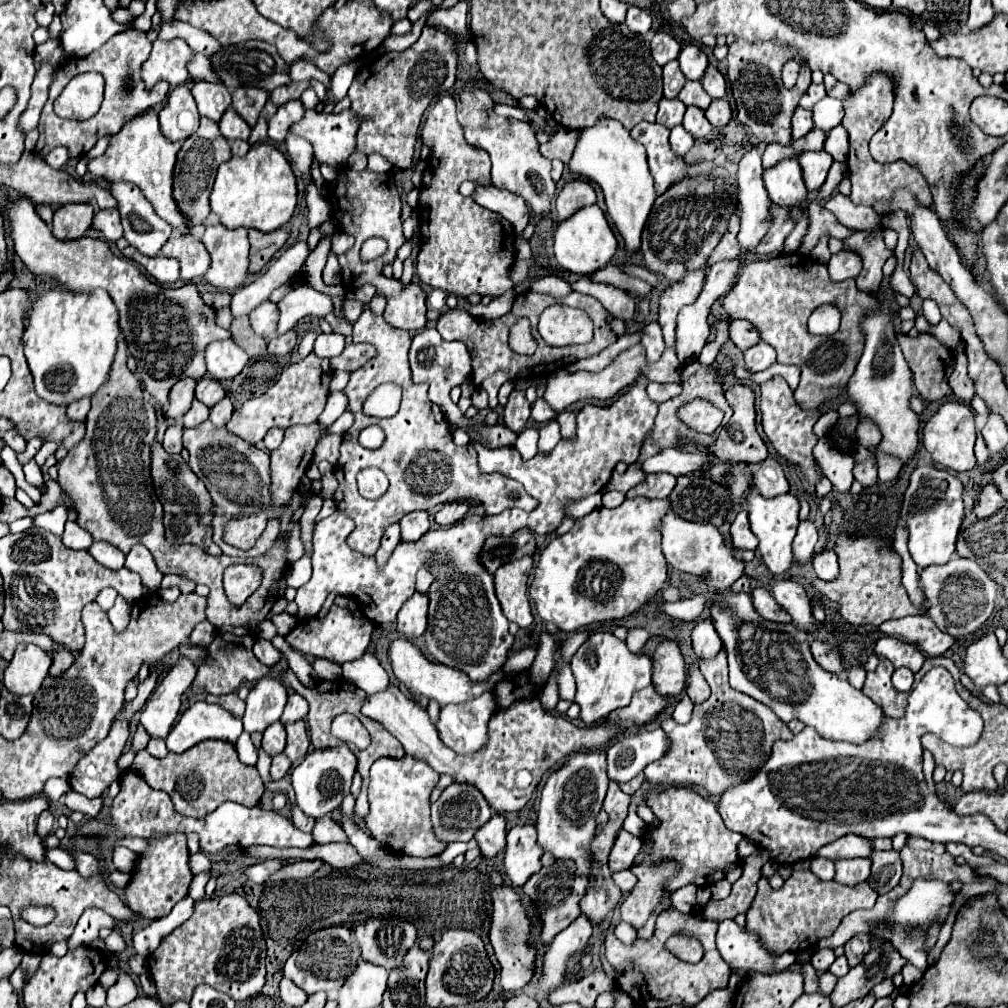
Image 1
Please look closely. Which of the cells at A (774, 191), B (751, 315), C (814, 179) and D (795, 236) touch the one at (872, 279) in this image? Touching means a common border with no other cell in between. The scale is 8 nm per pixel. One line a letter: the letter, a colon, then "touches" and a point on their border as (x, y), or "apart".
A: apart
B: touches (860, 289)
C: apart
D: apart

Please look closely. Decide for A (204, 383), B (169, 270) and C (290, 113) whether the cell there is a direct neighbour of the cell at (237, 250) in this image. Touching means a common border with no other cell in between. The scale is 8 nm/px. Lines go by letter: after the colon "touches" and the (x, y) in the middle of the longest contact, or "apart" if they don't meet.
A: apart
B: apart
C: apart

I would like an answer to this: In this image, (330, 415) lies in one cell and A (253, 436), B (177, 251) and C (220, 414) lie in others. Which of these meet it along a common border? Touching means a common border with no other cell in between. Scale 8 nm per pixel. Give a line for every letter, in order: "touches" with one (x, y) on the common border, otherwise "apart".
A: touches (323, 408)
B: apart
C: apart

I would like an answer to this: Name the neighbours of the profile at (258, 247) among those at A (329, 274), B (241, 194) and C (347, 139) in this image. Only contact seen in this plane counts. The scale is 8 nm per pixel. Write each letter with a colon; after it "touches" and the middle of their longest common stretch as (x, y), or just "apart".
A: apart
B: touches (264, 231)
C: apart

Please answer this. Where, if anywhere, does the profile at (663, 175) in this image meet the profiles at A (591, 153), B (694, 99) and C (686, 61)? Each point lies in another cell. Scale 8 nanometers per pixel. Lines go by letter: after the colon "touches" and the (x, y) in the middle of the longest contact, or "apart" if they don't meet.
A: touches (646, 160)
B: apart
C: apart

